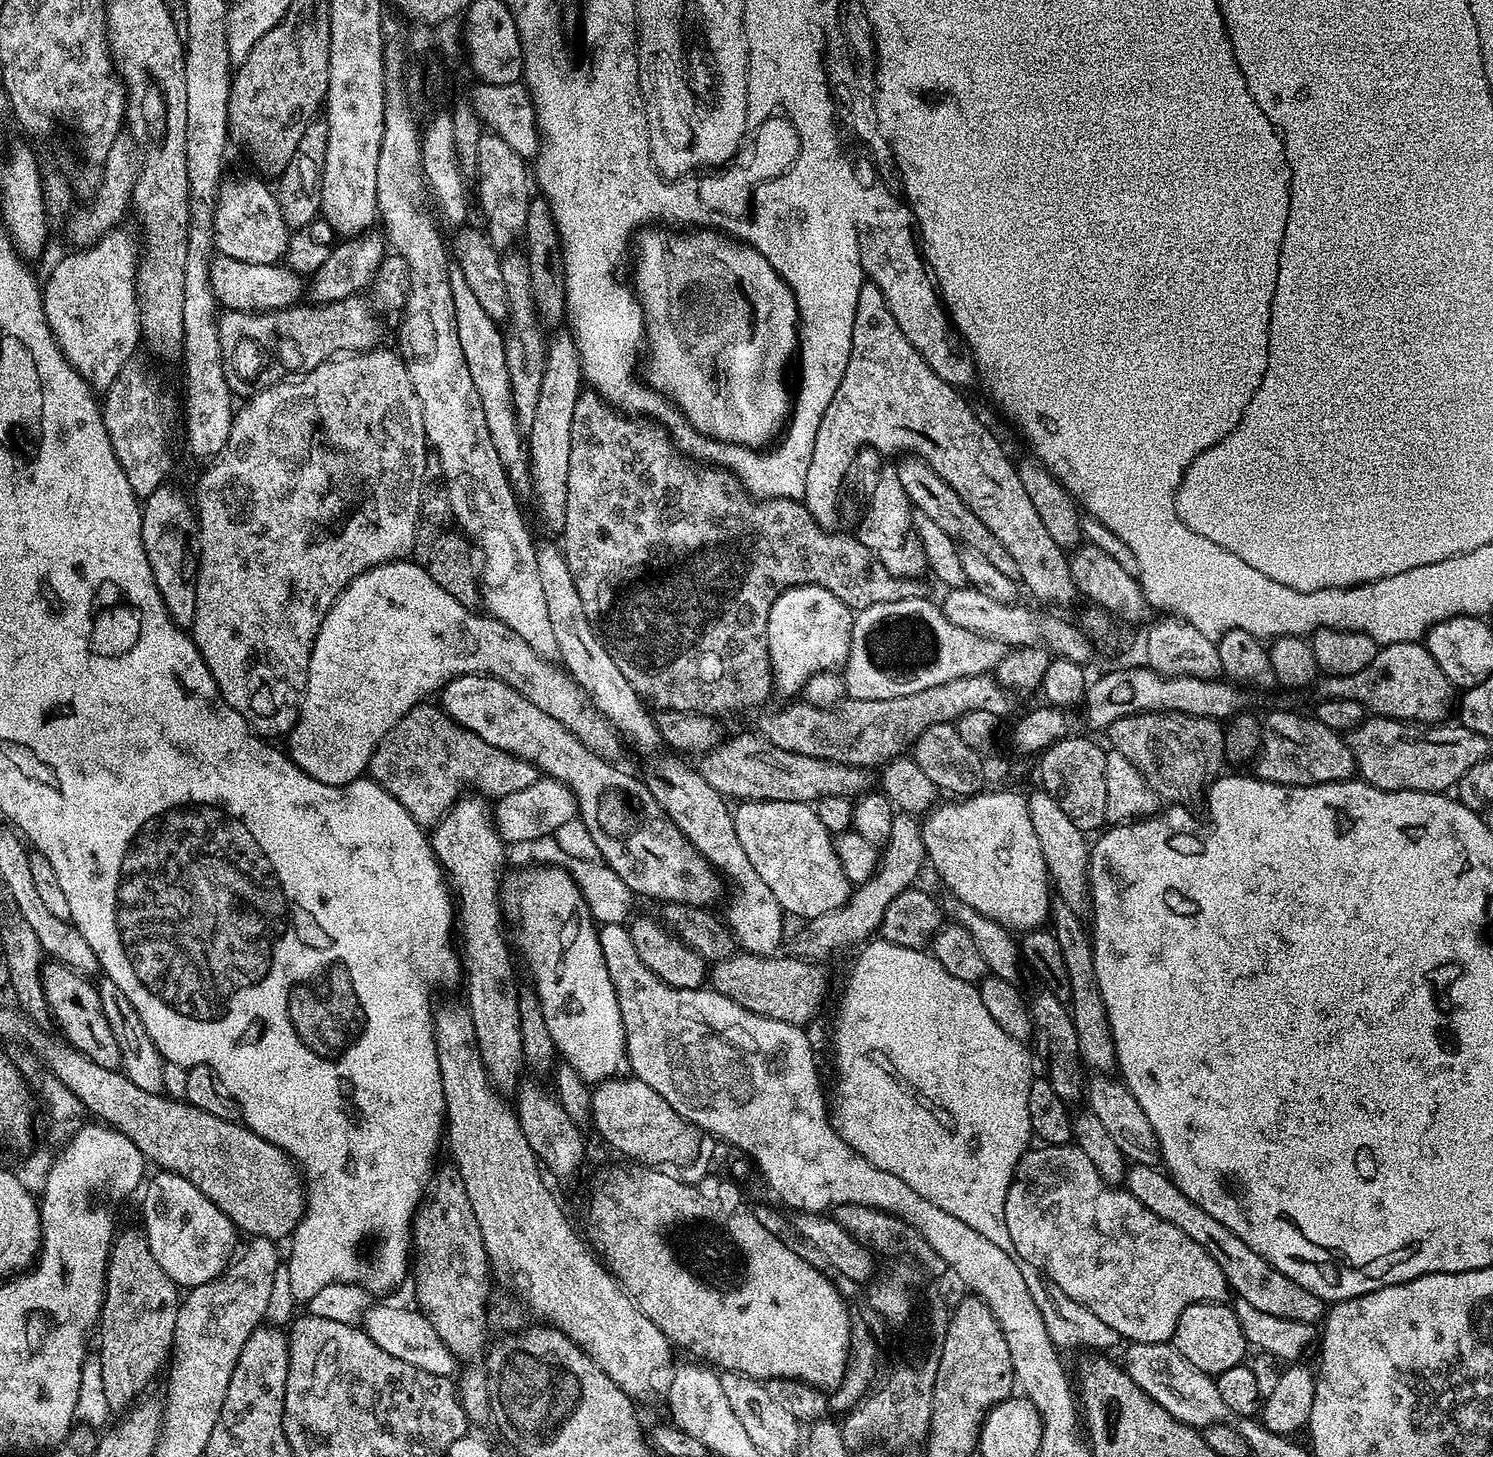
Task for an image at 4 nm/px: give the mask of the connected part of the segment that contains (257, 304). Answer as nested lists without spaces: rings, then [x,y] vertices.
[[[213,255],[209,266],[210,284],[217,305],[230,312],[271,312],[277,308],[291,308],[305,291],[301,273],[287,266],[240,262],[238,258]]]

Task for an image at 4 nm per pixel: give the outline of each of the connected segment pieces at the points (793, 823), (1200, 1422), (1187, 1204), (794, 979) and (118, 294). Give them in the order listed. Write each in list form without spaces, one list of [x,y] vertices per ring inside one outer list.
[[[745,800],[735,805],[732,821],[750,866],[758,870],[758,878],[770,886],[789,917],[805,916],[811,922],[847,903],[854,886],[842,870],[833,833],[826,830],[811,803]]]
[[[1132,1344],[1129,1352],[1122,1359],[1123,1367],[1178,1422],[1182,1422],[1191,1428],[1207,1430],[1211,1424],[1217,1423],[1221,1418],[1229,1415],[1228,1407],[1222,1402],[1222,1398],[1216,1389],[1216,1381],[1208,1373],[1198,1370],[1194,1362],[1182,1358],[1182,1354],[1176,1349],[1176,1345],[1167,1344]]]
[[[1132,1164],[1126,1177],[1126,1188],[1134,1198],[1138,1198],[1138,1202],[1142,1202],[1142,1206],[1154,1210],[1158,1218],[1170,1222],[1170,1226],[1178,1226],[1178,1230],[1182,1230],[1186,1238],[1194,1238],[1194,1242],[1198,1242],[1198,1246],[1202,1246],[1202,1250],[1206,1250],[1222,1266],[1231,1289],[1237,1292],[1235,1295],[1250,1303],[1255,1310],[1313,1326],[1319,1325],[1325,1319],[1326,1301],[1318,1298],[1318,1294],[1310,1294],[1310,1290],[1298,1286],[1294,1278],[1286,1278],[1282,1270],[1250,1250],[1250,1246],[1246,1246],[1246,1242],[1242,1242],[1242,1238],[1238,1238],[1234,1230],[1222,1226],[1218,1218],[1210,1218],[1206,1210],[1190,1202],[1190,1198],[1186,1198],[1186,1194],[1182,1194],[1182,1190],[1178,1190],[1178,1186],[1159,1167]]]
[[[737,951],[735,955],[717,961],[711,967],[709,985],[713,991],[730,997],[754,1014],[778,1018],[778,1022],[808,1026],[819,1014],[828,996],[828,976],[819,968],[819,963],[780,958],[776,954],[756,956],[752,952]]]
[[[113,230],[107,232],[101,240],[96,244],[91,244],[89,248],[82,248],[73,251],[73,256],[64,256],[52,268],[52,273],[48,276],[48,281],[45,279],[42,284],[44,293],[44,317],[50,326],[50,330],[54,334],[56,344],[62,350],[62,354],[70,362],[70,366],[74,366],[74,370],[78,370],[81,378],[91,386],[93,390],[105,390],[114,382],[114,378],[118,377],[118,372],[122,370],[122,366],[126,366],[129,360],[137,355],[136,344],[141,343],[140,335],[140,307],[136,305],[136,266],[138,263],[138,240],[131,236],[128,232],[120,232],[121,230]]]

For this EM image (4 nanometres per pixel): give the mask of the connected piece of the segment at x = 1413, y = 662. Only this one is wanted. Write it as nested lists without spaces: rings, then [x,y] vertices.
[[[1415,640],[1383,645],[1376,651],[1366,670],[1358,670],[1358,674],[1349,676],[1321,675],[1315,681],[1315,688],[1320,700],[1350,698],[1362,702],[1365,710],[1377,716],[1389,716],[1391,720],[1410,720],[1429,726],[1447,721],[1448,711],[1454,708],[1453,684],[1442,672],[1442,666],[1430,658],[1423,643]]]

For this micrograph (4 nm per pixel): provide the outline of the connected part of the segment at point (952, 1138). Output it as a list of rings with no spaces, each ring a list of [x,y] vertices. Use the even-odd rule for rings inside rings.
[[[872,938],[868,940],[866,946],[859,949],[859,952],[860,957],[856,960],[856,969],[853,970],[852,977],[848,980],[848,993],[845,994],[844,1005],[840,1008],[840,1017],[836,1020],[836,1104],[834,1100],[836,1131],[839,1132],[840,1136],[854,1151],[865,1156],[874,1166],[878,1166],[882,1170],[887,1170],[889,1174],[895,1174],[896,1177],[902,1178],[902,1182],[906,1182],[906,1186],[910,1186],[910,1190],[922,1194],[922,1198],[926,1198],[926,1202],[934,1202],[934,1206],[942,1206],[942,1210],[946,1210],[946,1214],[954,1214],[954,1218],[958,1218],[961,1222],[966,1222],[966,1226],[978,1230],[978,1234],[982,1234],[985,1238],[990,1238],[990,1242],[994,1242],[994,1246],[1014,1253],[1014,1242],[1010,1239],[1010,1230],[1006,1228],[1004,1211],[1006,1210],[1006,1196],[1012,1185],[1012,1175],[1016,1173],[1016,1167],[1020,1159],[1024,1157],[1024,1153],[1029,1151],[1030,1143],[1028,1144],[1028,1140],[1031,1141],[1033,1139],[1032,1127],[1030,1126],[1030,1086],[1034,1079],[1031,1054],[1024,1049],[1027,1047],[1021,1041],[1015,1040],[1010,1034],[1006,1034],[1006,1030],[1002,1030],[1002,1026],[998,1026],[998,1022],[994,1022],[994,1018],[990,1018],[990,1013],[982,1002],[980,990],[976,984],[966,982],[962,978],[954,978],[954,974],[947,972],[936,961],[936,957],[927,951],[918,948],[903,948],[897,944],[891,944],[890,941],[883,938]]]

